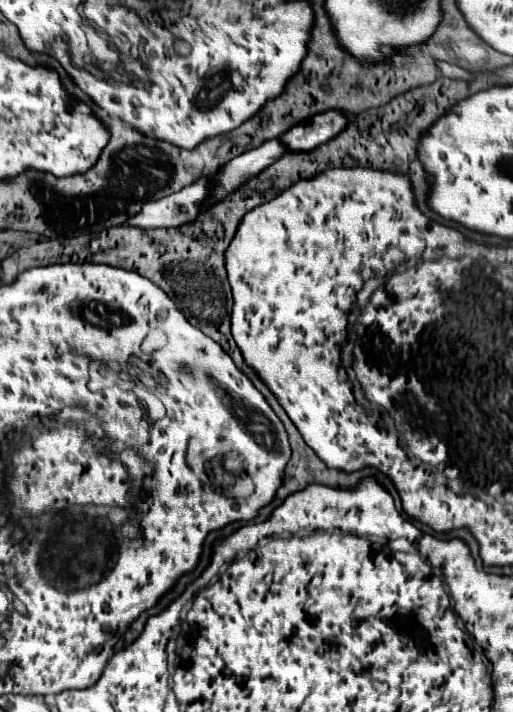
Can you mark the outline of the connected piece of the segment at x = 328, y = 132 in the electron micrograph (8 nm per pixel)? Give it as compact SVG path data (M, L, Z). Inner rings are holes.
M322 112L304 124L292 126L284 136L280 136L280 142L288 152L312 152L312 148L318 148L332 140L332 136L338 136L346 124L348 116L342 112Z

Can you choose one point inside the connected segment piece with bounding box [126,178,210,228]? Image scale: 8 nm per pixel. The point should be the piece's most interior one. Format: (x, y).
(182, 207)

